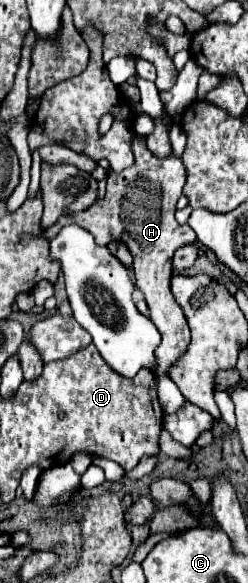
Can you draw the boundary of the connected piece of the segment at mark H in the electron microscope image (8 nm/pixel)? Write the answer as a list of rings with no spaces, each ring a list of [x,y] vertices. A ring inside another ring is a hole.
[[[136,135],[130,145],[136,161],[122,173],[108,173],[104,199],[96,201],[86,211],[62,215],[52,227],[46,229],[46,237],[50,239],[58,235],[64,225],[76,223],[88,229],[98,245],[122,241],[128,247],[134,257],[134,285],[144,293],[144,299],[150,309],[150,319],[162,335],[162,343],[156,349],[156,357],[158,373],[166,375],[166,365],[170,365],[170,361],[174,361],[178,353],[184,353],[186,345],[190,343],[190,329],[186,325],[186,317],[182,317],[182,309],[170,293],[172,255],[176,253],[176,249],[192,245],[196,241],[194,231],[188,225],[180,225],[174,217],[176,201],[182,195],[182,187],[186,183],[186,169],[182,165],[182,159],[174,157],[172,153],[166,159],[160,159],[152,151],[148,151],[142,135]]]

